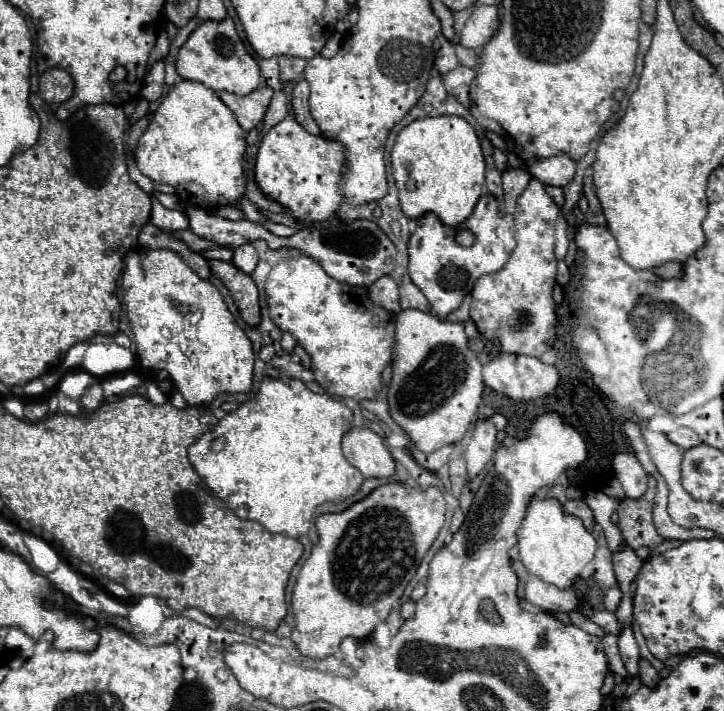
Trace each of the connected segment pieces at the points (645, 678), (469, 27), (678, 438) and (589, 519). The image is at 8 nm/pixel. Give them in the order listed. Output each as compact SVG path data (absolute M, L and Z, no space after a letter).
M641 659L639 661L639 679L647 687L655 687L657 681L659 681L659 673L653 669L653 665L647 659Z
M477 5L461 31L461 45L469 49L481 49L493 37L497 27L499 27L497 7Z
M679 427L677 431L669 433L667 437L669 437L675 445L679 445L681 449L689 449L689 447L695 447L695 445L701 443L699 437L697 437L697 433L691 431L691 429L687 429L687 427Z
M567 501L565 505L563 505L563 509L569 513L569 515L575 515L575 517L579 517L581 521L583 521L583 525L585 525L585 529L587 531L593 531L593 513L591 513L591 509L587 507L587 503L585 501Z

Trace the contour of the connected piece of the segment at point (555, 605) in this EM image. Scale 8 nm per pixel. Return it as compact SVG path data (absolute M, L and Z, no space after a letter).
M531 577L525 583L525 599L539 605L547 611L569 613L579 605L579 599L573 589L557 589L551 583L541 581L539 577Z

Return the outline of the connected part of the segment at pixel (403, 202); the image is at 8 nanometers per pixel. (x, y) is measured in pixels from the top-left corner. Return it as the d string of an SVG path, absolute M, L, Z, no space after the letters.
M457 115L425 117L407 125L395 139L391 169L401 211L409 219L435 213L447 227L459 227L485 193L485 159L473 127Z

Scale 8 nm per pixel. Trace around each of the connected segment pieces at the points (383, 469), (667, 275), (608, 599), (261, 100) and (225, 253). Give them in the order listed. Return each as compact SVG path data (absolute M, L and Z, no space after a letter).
M353 429L343 439L345 459L357 467L363 477L387 479L395 473L395 459L383 439L369 429Z
M665 263L655 269L655 273L663 279L681 279L683 277L683 265L681 263Z
M611 587L611 589L605 593L605 599L603 599L605 609L607 609L607 611L615 611L617 605L619 605L619 601L621 601L621 591L619 591L619 587Z
M259 87L259 89L255 89L253 93L249 93L245 97L233 95L229 91L219 91L217 95L235 113L239 125L245 131L249 131L263 119L265 111L269 107L269 101L273 97L273 89L271 87Z
M213 247L209 251L203 251L203 257L207 259L221 259L221 261L231 261L233 259L233 251L227 247Z

